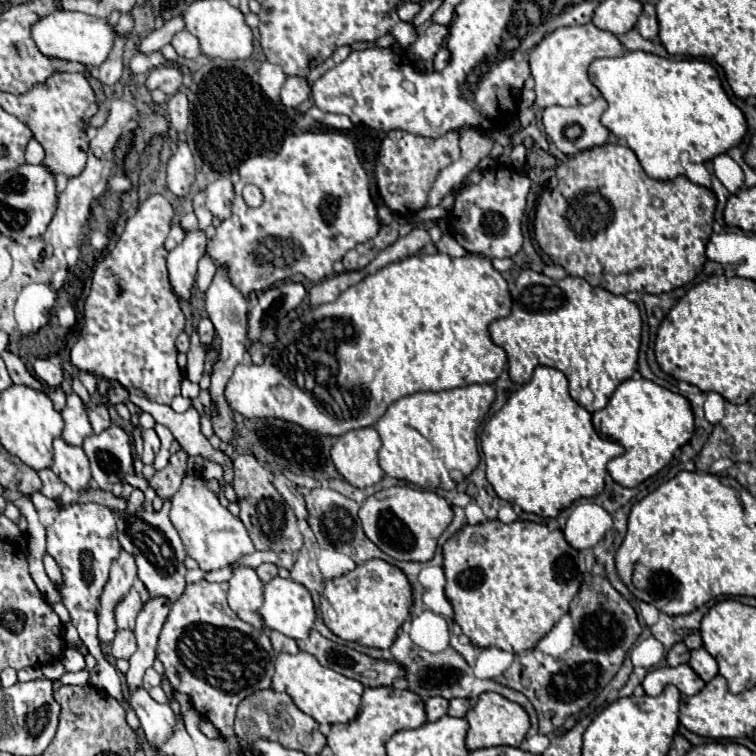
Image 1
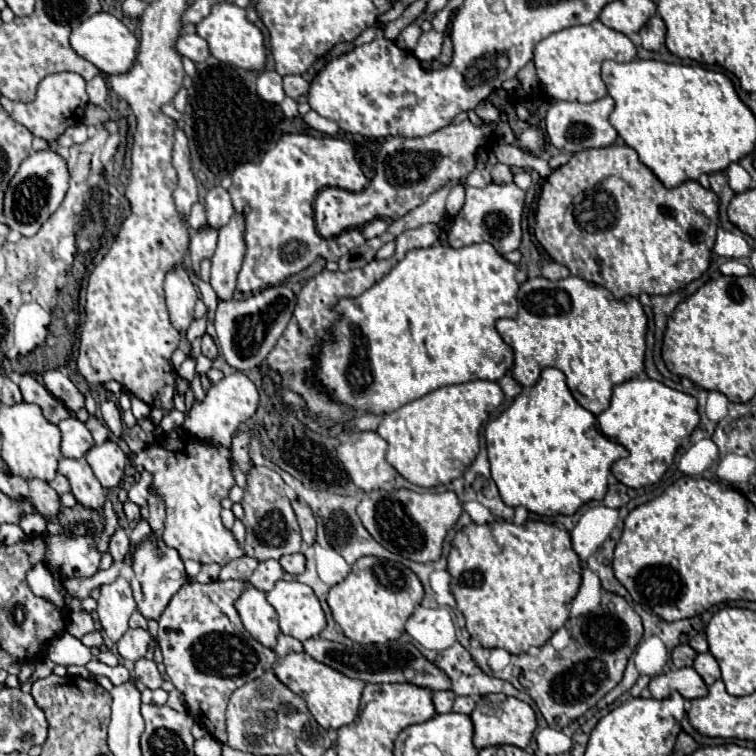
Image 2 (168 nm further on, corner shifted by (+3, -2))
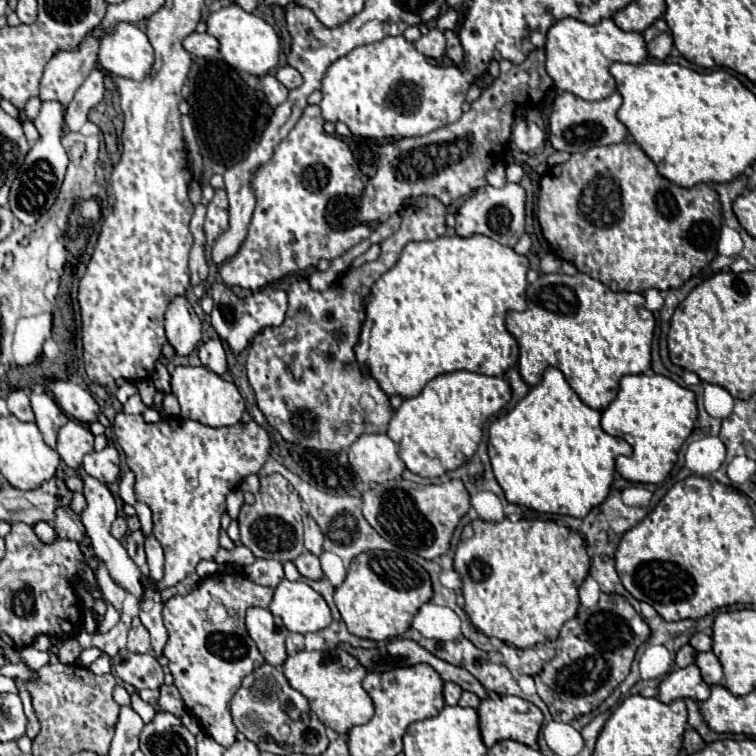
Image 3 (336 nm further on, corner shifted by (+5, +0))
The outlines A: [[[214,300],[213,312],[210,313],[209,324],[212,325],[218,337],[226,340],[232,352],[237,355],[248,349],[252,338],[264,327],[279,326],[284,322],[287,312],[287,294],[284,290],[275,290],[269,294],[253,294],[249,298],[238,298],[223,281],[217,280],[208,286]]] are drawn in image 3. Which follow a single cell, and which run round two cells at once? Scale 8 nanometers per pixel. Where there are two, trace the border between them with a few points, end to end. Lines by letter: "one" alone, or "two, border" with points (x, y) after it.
A: one

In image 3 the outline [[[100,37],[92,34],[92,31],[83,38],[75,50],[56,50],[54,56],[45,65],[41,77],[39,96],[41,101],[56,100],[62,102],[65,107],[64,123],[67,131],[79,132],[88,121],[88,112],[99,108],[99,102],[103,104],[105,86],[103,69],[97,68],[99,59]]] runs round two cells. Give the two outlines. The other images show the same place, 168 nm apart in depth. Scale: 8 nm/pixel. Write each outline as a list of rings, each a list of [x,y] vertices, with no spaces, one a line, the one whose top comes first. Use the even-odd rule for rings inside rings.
[[[89,31],[75,50],[56,50],[41,77],[40,100],[56,100],[67,107],[75,91],[98,65],[99,47],[100,37]]]
[[[96,67],[75,91],[75,95],[64,111],[64,123],[67,131],[79,132],[88,121],[88,112],[99,108],[101,106],[99,102],[103,104],[106,91],[103,86],[105,77],[103,69]]]

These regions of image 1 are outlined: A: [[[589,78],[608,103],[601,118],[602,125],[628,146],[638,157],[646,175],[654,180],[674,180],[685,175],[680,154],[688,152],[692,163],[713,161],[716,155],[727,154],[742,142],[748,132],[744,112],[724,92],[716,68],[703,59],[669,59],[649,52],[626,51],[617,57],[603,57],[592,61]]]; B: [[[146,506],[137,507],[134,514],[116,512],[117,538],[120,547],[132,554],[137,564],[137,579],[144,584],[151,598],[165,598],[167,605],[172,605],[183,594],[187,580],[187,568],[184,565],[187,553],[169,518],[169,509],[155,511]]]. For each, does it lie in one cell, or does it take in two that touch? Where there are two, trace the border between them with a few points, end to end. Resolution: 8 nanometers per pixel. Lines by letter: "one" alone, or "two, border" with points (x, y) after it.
A: one
B: one

